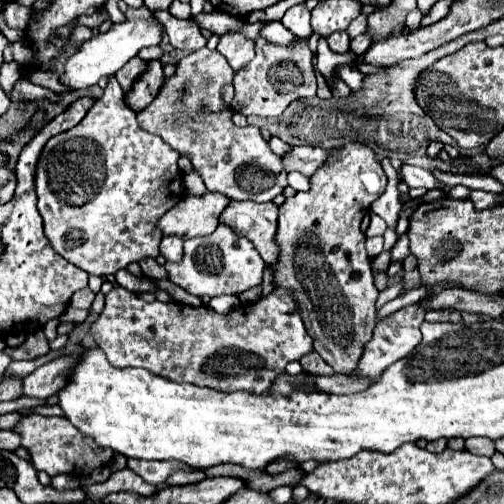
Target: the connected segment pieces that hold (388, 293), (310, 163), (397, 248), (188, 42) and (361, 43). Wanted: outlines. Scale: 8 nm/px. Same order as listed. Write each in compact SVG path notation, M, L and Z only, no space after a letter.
M403 281L391 287L388 287L384 291L381 291L376 301L376 309L380 310L380 308L383 305L385 305L387 302L399 296L401 293L402 287L403 287Z
M302 145L302 147L292 147L292 151L282 157L282 161L286 171L300 171L304 175L312 175L320 165L328 161L328 157L330 157L328 149Z
M407 234L399 237L396 244L391 249L391 260L395 261L403 261L409 254L409 239Z
M152 11L152 15L156 19L160 19L160 23L166 27L166 33L170 37L172 47L176 49L186 49L186 51L198 51L206 45L204 35L200 33L200 27L194 19L176 19L172 17L168 11Z
M358 35L358 37L354 37L352 43L350 43L350 51L360 57L360 55L364 55L364 53L370 49L372 43L374 43L372 37L368 37L368 35Z

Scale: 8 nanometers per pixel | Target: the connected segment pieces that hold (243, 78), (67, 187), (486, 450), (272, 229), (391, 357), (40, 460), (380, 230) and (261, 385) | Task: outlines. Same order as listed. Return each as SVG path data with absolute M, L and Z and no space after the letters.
M262 37L256 39L256 57L234 73L234 101L232 107L242 115L258 117L278 117L284 109L302 97L316 95L316 71L312 67L312 51L308 39L296 39L290 45L276 45Z
M112 75L102 99L92 105L76 127L52 137L38 159L34 187L38 193L38 211L44 217L44 233L52 247L72 265L98 277L126 269L126 265L144 257L158 257L158 245L164 237L158 221L186 195L178 159L180 153L138 125L136 111L124 105L124 91Z
M472 437L472 439L466 439L466 449L474 455L486 455L486 457L492 457L496 453L496 447L494 447L494 441L492 439L486 439L486 437Z
M232 201L220 215L222 225L230 225L236 233L244 233L268 267L278 263L276 245L276 221L278 205L274 203L252 203L252 201Z
M408 305L388 317L384 317L382 321L376 323L376 333L372 337L372 341L366 345L364 349L364 355L360 359L360 365L356 369L356 375L360 377L378 377L388 365L396 363L398 359L406 357L420 341L422 341L422 333L420 333L420 325L424 321L424 315L426 315L426 307L422 305Z
M24 415L14 427L14 433L20 435L20 445L30 453L30 463L38 469L48 473L50 477L58 473L78 475L84 467L102 467L108 465L112 459L110 449L100 449L92 437L84 437L66 417L44 417L44 415Z
M372 213L372 221L370 221L370 227L366 229L366 237L374 237L374 235L384 235L384 219L380 219L378 215Z
M114 287L106 295L106 305L100 317L92 323L90 333L94 335L98 347L106 353L108 361L114 367L144 367L160 377L178 383L194 383L212 387L216 391L254 391L266 393L272 381L284 373L290 361L298 361L306 353L310 353L312 337L306 333L302 317L298 313L298 305L292 289L274 289L270 295L260 297L254 303L240 305L230 313L216 313L208 305L190 307L182 303L146 303L138 295L126 291L124 287Z

